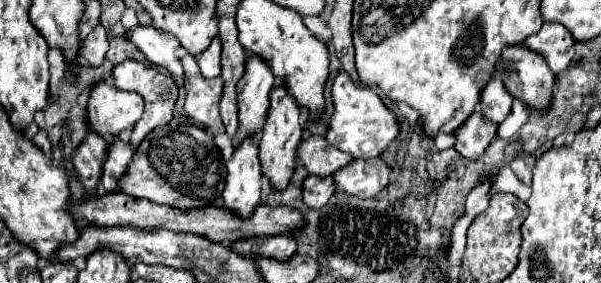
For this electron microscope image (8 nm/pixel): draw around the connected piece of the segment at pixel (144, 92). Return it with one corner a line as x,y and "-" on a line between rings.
127,60
127,62
121,62
113,68
113,82
117,88
121,90
127,90
127,92
137,92
143,96
145,100
145,112
141,116
141,120
133,126
133,132
131,132
131,146
137,146
153,128
157,126
165,126
171,116
173,116
173,106
175,106
175,100
177,100
177,84
173,82
173,78
157,72
155,68
149,68
141,62
135,62
135,60

